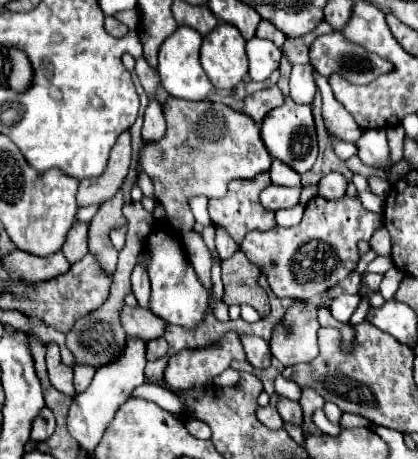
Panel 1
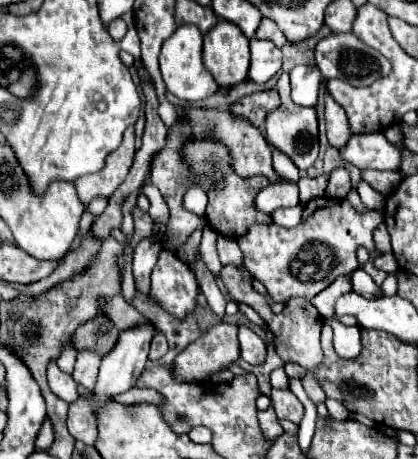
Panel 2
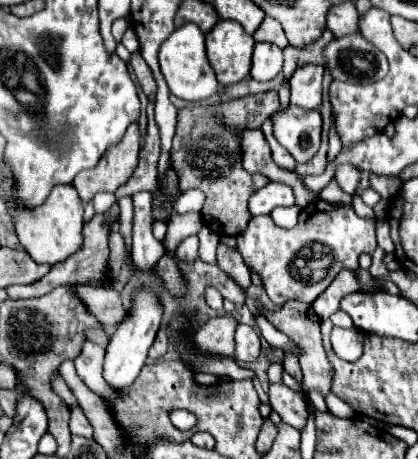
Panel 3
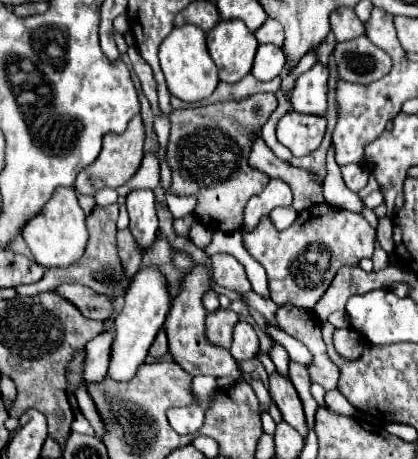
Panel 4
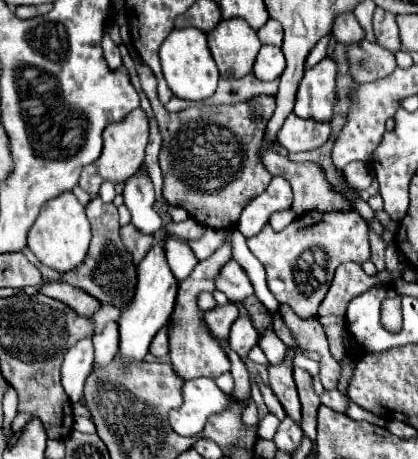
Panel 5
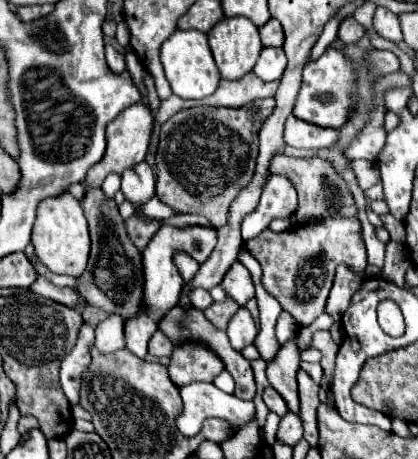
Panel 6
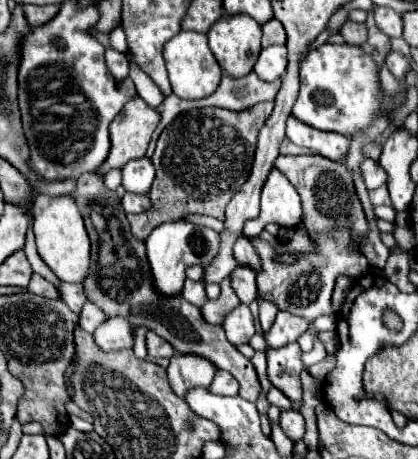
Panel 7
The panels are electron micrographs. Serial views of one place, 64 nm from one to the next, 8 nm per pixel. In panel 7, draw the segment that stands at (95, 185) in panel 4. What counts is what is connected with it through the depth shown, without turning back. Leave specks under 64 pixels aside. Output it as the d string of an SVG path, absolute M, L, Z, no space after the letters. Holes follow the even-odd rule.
M140 96L130 98L130 102L122 108L120 116L110 124L112 148L106 164L98 170L106 174L112 168L122 168L128 160L140 158L146 154L152 132L160 124L160 114L152 106L148 106Z

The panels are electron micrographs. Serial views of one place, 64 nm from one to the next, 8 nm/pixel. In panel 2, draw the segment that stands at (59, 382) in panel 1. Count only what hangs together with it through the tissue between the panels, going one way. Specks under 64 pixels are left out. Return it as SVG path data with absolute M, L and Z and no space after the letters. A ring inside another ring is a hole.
M52 362L50 366L48 366L48 384L50 384L50 390L58 396L58 398L62 398L64 402L74 402L74 400L78 400L78 392L76 392L76 384L74 384L74 380L72 380L72 376L70 374L64 374L58 366L56 366L56 362Z

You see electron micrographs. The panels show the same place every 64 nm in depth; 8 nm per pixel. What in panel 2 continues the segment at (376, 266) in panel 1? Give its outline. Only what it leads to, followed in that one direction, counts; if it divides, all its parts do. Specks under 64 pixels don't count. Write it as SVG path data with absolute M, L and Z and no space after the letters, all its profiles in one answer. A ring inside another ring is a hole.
M382 254L382 256L378 256L378 258L376 258L376 268L384 270L384 272L388 272L388 274L396 272L396 270L398 270L398 264L396 264L394 254Z

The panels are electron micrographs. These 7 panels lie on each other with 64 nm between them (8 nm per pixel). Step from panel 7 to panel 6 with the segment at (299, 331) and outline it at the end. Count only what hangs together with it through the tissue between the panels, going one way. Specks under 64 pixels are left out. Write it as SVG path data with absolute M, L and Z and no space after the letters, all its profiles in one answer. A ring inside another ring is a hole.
M282 312L280 318L278 318L278 324L276 324L276 338L286 344L292 336L298 334L298 322L288 314L288 312Z

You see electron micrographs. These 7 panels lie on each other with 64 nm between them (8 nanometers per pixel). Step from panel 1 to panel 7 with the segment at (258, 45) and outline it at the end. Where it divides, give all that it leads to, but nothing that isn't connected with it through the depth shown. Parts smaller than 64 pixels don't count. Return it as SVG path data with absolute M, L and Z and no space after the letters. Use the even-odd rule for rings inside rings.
M268 46L260 52L254 72L260 76L260 80L272 82L286 72L286 66L288 66L286 46Z

